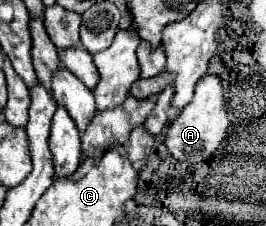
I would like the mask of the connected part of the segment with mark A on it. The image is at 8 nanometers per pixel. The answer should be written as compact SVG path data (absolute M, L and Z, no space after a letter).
M205 75L199 79L191 103L185 105L179 117L169 125L165 133L165 145L175 159L205 159L217 149L217 145L221 145L223 131L227 135L227 127L229 119L223 101L223 81L215 75Z

